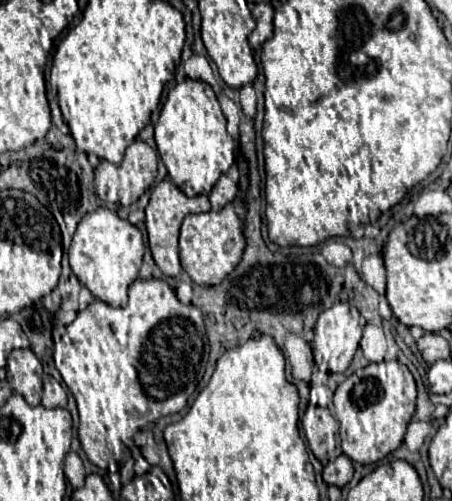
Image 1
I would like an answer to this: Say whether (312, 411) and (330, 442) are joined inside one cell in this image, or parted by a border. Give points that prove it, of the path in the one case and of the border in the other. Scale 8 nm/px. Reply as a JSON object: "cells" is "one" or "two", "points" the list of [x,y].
{"cells":"one","points":[[313,421],[330,434]]}

